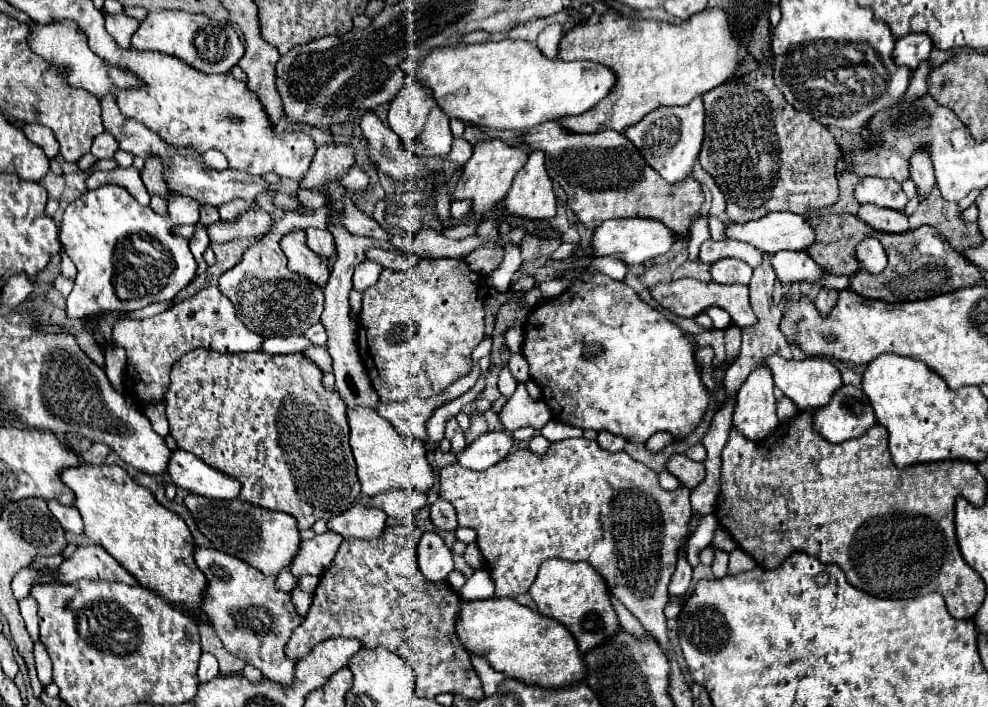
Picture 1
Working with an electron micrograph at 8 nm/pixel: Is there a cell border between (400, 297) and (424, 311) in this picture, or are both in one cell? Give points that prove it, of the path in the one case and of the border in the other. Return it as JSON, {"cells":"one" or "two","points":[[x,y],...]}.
{"cells":"one","points":[[400,304]]}

